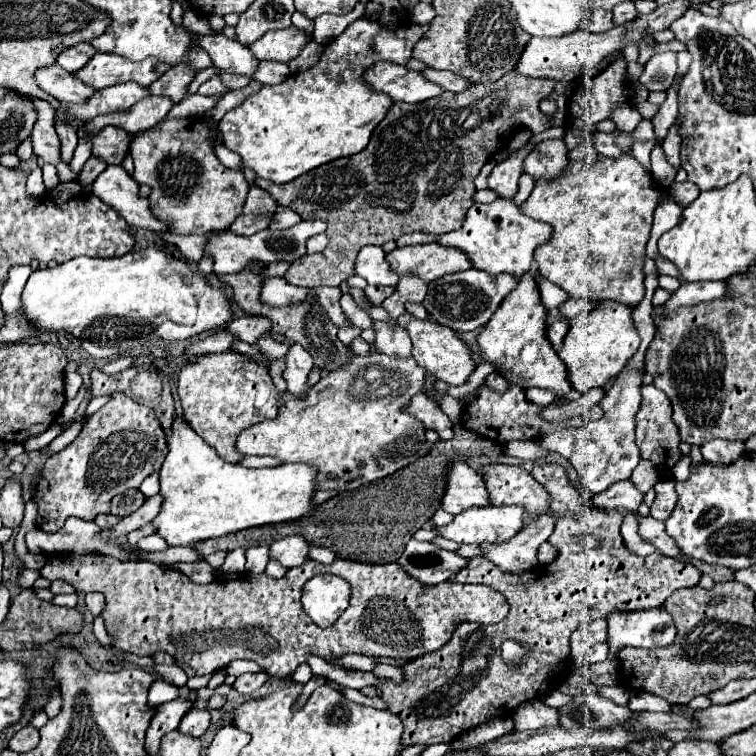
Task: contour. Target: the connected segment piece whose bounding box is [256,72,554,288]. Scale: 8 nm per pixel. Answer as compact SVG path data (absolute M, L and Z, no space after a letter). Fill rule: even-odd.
M510 72L494 84L470 84L460 94L442 92L434 100L420 104L398 102L392 104L380 126L374 128L370 144L362 152L314 168L288 184L270 184L256 178L256 184L268 190L280 206L302 214L304 220L324 220L328 224L326 250L322 254L304 256L298 262L292 262L284 278L294 286L306 288L340 286L354 274L354 260L360 248L368 244L382 246L384 242L398 240L402 234L410 232L446 234L458 230L466 212L474 204L474 178L480 174L488 158L504 150L518 128L528 128L532 134L540 134L551 127L551 119L540 112L538 104L552 92L552 88L554 80L550 78L530 78Z

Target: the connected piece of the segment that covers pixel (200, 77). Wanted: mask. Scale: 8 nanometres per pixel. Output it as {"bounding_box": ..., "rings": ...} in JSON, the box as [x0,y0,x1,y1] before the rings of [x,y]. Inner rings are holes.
{"bounding_box":[186,66,223,97],"rings":[[[211,66],[210,68],[207,68],[206,70],[203,70],[202,72],[198,73],[196,75],[195,79],[189,85],[186,97],[196,94],[198,88],[200,87],[200,85],[202,83],[204,83],[211,77],[218,75],[221,72],[223,72],[223,70],[220,70],[220,69],[218,70],[218,68],[216,68],[216,66]]]}

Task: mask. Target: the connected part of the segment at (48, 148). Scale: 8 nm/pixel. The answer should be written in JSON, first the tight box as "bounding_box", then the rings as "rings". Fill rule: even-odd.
{"bounding_box":[26,96,76,182],"rings":[[[26,96],[26,98],[32,102],[32,106],[36,108],[36,114],[38,114],[38,120],[36,120],[34,130],[32,130],[34,154],[38,158],[42,158],[44,162],[56,166],[60,182],[76,180],[76,174],[72,174],[70,166],[64,164],[60,158],[60,138],[58,138],[56,128],[54,128],[54,108],[46,100],[40,100],[34,96]]]}

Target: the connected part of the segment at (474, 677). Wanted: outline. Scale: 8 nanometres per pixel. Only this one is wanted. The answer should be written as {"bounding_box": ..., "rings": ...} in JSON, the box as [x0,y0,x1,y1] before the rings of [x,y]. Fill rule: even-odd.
{"bounding_box":[376,464,702,748],"rings":[[[538,464],[532,468],[532,476],[552,494],[552,510],[558,514],[558,522],[548,542],[558,549],[558,558],[550,566],[536,566],[532,572],[518,576],[518,574],[508,574],[498,570],[492,562],[488,562],[482,556],[474,556],[458,574],[454,574],[454,578],[450,578],[452,582],[480,582],[502,592],[510,604],[510,612],[502,622],[492,626],[484,626],[478,622],[458,622],[446,646],[430,654],[424,654],[422,658],[408,660],[404,666],[400,666],[402,678],[404,678],[402,684],[396,684],[394,680],[376,684],[376,688],[380,690],[380,698],[388,704],[386,710],[402,718],[404,748],[414,744],[428,746],[428,744],[452,742],[456,736],[464,734],[470,728],[476,728],[478,724],[484,724],[500,716],[502,718],[512,716],[512,712],[520,704],[524,704],[526,700],[538,698],[540,688],[542,688],[542,698],[558,690],[560,684],[564,684],[564,680],[570,674],[570,634],[576,630],[576,626],[604,618],[612,610],[626,610],[626,612],[650,610],[654,606],[660,606],[674,590],[696,586],[702,576],[698,568],[678,558],[666,558],[658,552],[642,558],[630,552],[624,546],[624,540],[620,536],[620,524],[624,520],[624,514],[614,514],[614,510],[594,510],[592,506],[586,506],[586,500],[582,498],[580,490],[570,482],[566,470],[560,464]],[[582,534],[602,538],[602,546],[600,548],[578,546],[580,544],[578,538]],[[506,638],[524,642],[532,650],[528,654],[528,660],[516,672],[506,668],[500,656],[500,642]]]}

